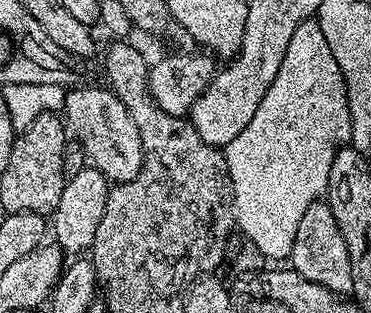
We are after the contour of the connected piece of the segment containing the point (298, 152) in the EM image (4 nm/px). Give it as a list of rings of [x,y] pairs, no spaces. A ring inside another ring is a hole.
[[[308,19],[293,31],[276,78],[269,91],[265,91],[261,107],[257,107],[253,119],[249,119],[249,127],[223,149],[227,177],[231,181],[231,210],[235,212],[238,232],[257,243],[257,251],[261,251],[264,259],[271,260],[272,257],[275,260],[272,262],[279,263],[282,257],[283,260],[290,258],[293,239],[297,239],[297,223],[301,223],[301,215],[305,215],[311,205],[326,198],[333,159],[341,143],[350,135],[351,120],[341,67],[337,67],[337,59],[333,59],[333,50],[329,48],[318,20]]]

